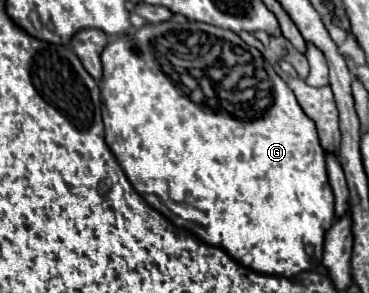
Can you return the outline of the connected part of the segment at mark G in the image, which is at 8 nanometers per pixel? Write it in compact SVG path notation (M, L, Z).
M169 19L163 23L145 23L143 27L129 31L125 35L113 37L103 53L103 77L99 81L101 87L101 101L103 101L103 123L105 123L105 139L117 161L121 163L127 179L137 189L137 193L159 213L163 213L175 225L193 231L201 241L225 249L237 263L265 273L265 275L281 275L281 277L295 277L301 271L317 269L323 259L323 241L325 231L333 223L333 191L329 187L329 179L325 175L325 151L321 151L321 143L317 139L317 129L313 119L305 115L301 105L297 103L293 91L289 91L287 83L275 73L273 65L263 59L261 67L261 53L247 47L237 33L225 31L207 23L195 23L187 19Z

